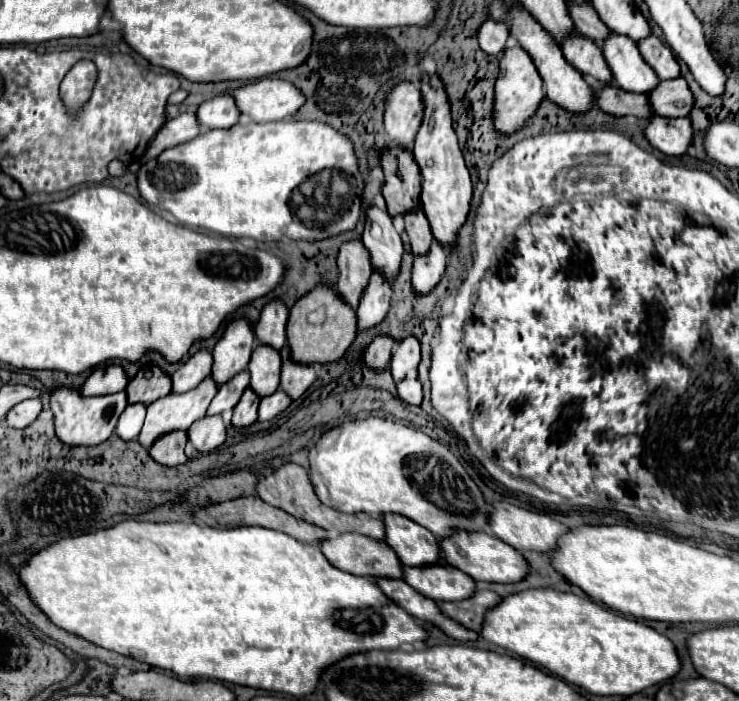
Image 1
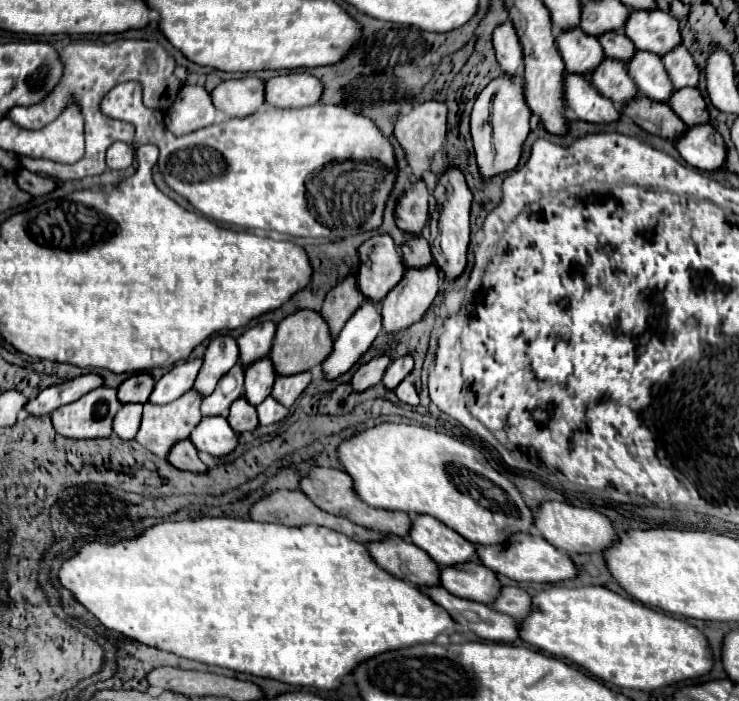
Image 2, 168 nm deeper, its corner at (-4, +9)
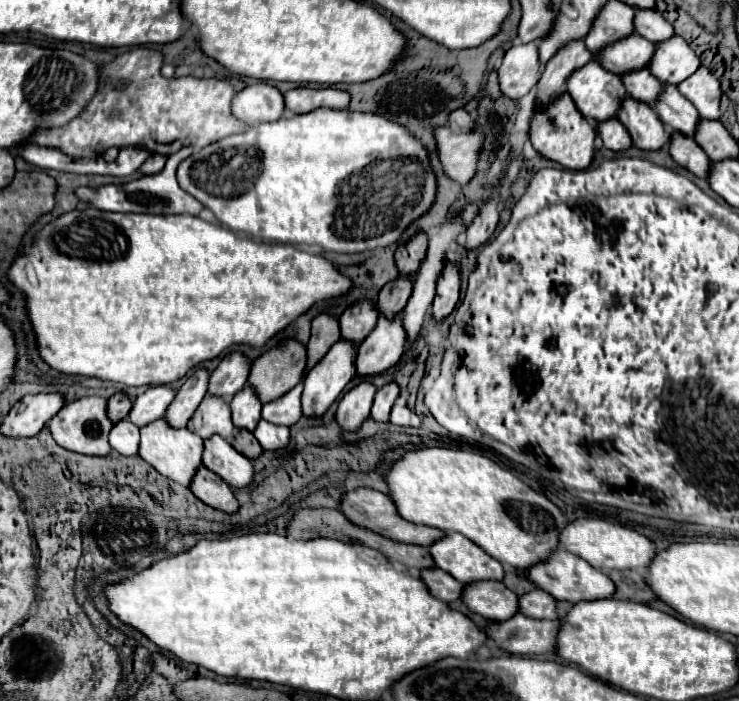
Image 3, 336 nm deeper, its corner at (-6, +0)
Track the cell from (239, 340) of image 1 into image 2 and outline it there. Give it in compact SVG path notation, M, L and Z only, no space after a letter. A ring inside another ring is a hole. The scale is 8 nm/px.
M218 334L210 342L206 354L204 354L204 366L196 378L194 388L202 394L208 396L218 380L240 360L240 348L236 348L236 338L230 334Z

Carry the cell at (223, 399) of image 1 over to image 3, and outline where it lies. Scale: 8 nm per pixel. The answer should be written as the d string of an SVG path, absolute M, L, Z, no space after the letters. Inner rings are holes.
M204 397L186 427L190 431L198 433L198 437L202 437L202 439L210 439L212 435L220 435L226 441L232 441L234 431L236 431L230 421L228 401L220 399L220 397Z

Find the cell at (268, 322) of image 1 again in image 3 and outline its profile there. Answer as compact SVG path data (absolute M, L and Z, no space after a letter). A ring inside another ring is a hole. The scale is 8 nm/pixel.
M228 353L216 369L210 371L208 395L232 399L244 385L250 373L250 361L242 353Z

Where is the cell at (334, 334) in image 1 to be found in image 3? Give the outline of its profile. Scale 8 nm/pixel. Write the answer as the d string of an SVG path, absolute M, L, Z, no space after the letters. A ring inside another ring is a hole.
M296 339L262 353L250 367L248 385L262 403L270 403L300 383L306 367L306 347Z

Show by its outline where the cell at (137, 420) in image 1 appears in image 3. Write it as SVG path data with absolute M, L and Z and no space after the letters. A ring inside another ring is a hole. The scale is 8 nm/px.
M122 419L110 431L110 447L126 457L136 455L138 453L138 437L140 437L138 427L134 423L130 423L128 419Z

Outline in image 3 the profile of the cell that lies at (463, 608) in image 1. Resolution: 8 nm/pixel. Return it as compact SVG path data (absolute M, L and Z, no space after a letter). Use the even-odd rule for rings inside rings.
M538 587L520 597L520 613L534 619L558 619L556 599Z

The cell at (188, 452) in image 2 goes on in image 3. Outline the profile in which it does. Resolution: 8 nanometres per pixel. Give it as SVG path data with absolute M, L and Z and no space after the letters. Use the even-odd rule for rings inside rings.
M200 467L198 473L194 475L192 483L190 483L190 491L206 505L210 505L212 509L218 509L222 513L236 513L238 511L238 501L234 497L234 493L230 491L230 487L210 469Z

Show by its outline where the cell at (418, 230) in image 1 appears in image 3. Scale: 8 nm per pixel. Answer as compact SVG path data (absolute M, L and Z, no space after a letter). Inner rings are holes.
M398 277L396 281L388 283L384 289L380 289L378 299L374 307L382 317L396 317L404 307L406 301L410 299L410 289L412 289L412 279L410 277Z

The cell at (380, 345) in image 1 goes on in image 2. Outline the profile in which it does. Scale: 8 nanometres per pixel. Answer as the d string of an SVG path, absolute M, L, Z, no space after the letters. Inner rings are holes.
M388 354L372 358L370 362L366 362L364 366L360 366L356 370L356 374L352 378L352 388L358 390L358 392L362 392L362 390L366 390L370 386L380 384L382 378L384 378L384 372L388 368L388 364L390 364L390 356Z

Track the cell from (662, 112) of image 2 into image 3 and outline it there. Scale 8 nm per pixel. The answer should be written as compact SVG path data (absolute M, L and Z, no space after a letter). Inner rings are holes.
M674 133L672 143L670 143L670 155L678 165L688 169L696 177L708 179L712 163L710 163L706 153L700 149L700 145L694 139L684 137L680 133Z

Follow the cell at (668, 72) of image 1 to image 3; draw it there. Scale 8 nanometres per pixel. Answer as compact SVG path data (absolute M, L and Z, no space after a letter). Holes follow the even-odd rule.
M700 67L692 77L678 85L678 91L698 109L706 119L720 119L720 81L714 77L708 67Z

